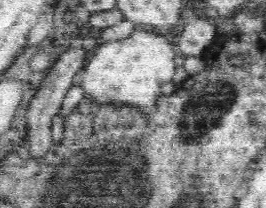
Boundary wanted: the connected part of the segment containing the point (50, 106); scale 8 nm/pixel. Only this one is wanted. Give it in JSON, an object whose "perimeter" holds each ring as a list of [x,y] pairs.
{"perimeter":[[[78,44],[75,47],[65,51],[55,62],[50,73],[46,76],[42,85],[39,87],[37,94],[30,102],[26,119],[28,120],[28,131],[30,139],[30,158],[33,161],[40,161],[45,158],[45,155],[52,149],[52,137],[51,137],[51,124],[53,124],[53,118],[57,117],[61,103],[67,90],[72,87],[71,79],[75,74],[83,71],[83,66],[86,61],[86,52]]]}

